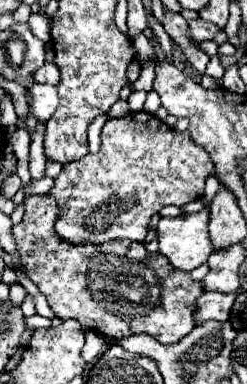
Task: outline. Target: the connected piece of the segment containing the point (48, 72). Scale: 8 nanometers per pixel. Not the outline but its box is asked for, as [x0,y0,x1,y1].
[35,64,59,86]

